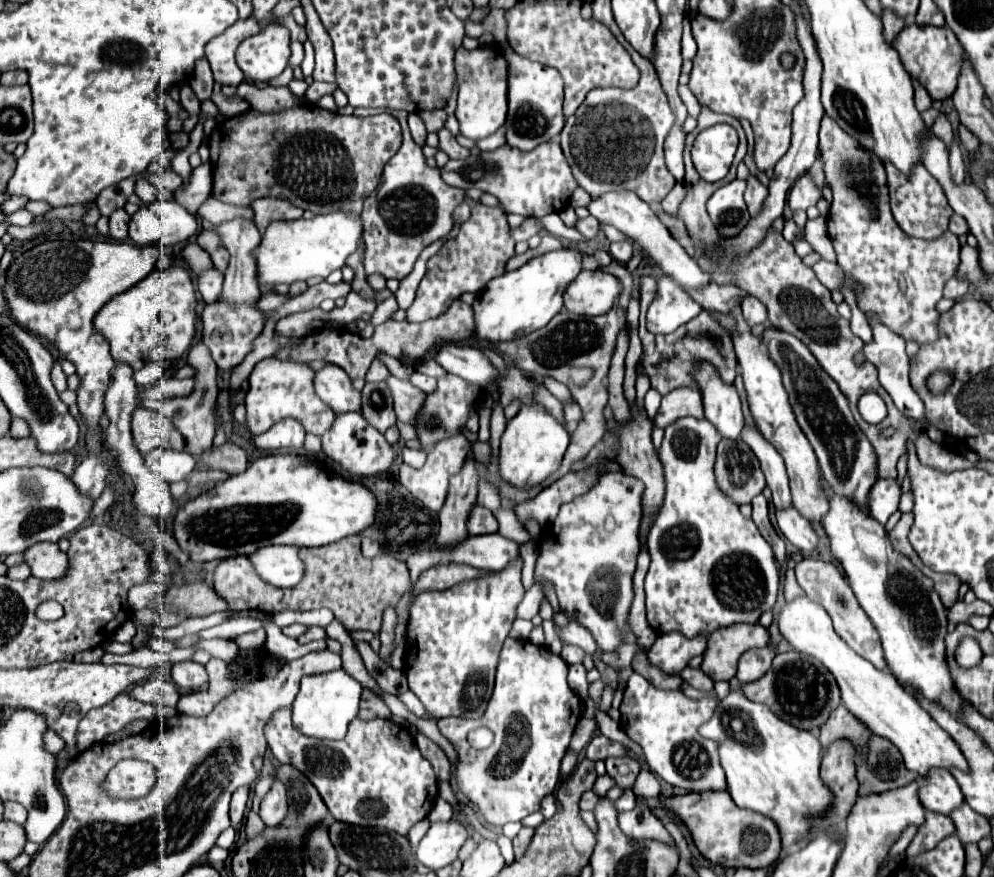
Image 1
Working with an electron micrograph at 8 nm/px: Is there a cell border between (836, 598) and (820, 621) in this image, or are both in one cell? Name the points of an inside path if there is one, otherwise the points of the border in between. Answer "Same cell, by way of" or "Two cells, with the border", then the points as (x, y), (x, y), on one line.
Two cells, with the border (806, 595), (819, 602), (826, 609), (826, 612), (828, 612), (832, 619), (836, 634), (854, 652), (872, 662), (873, 665), (880, 667), (883, 671)

